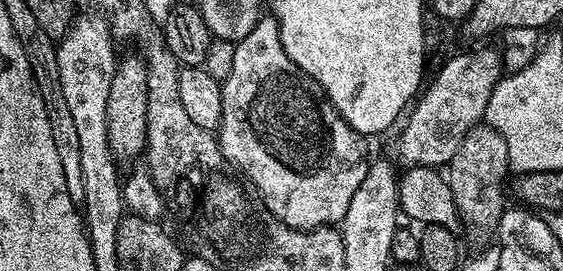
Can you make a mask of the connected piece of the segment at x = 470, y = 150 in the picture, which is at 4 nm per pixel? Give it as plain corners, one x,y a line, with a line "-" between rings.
489,126
471,128
462,146
458,146
458,154
454,154
446,166
446,179
465,225
468,223
476,228
495,229
506,211
504,188
506,192
508,174
510,176
506,138

